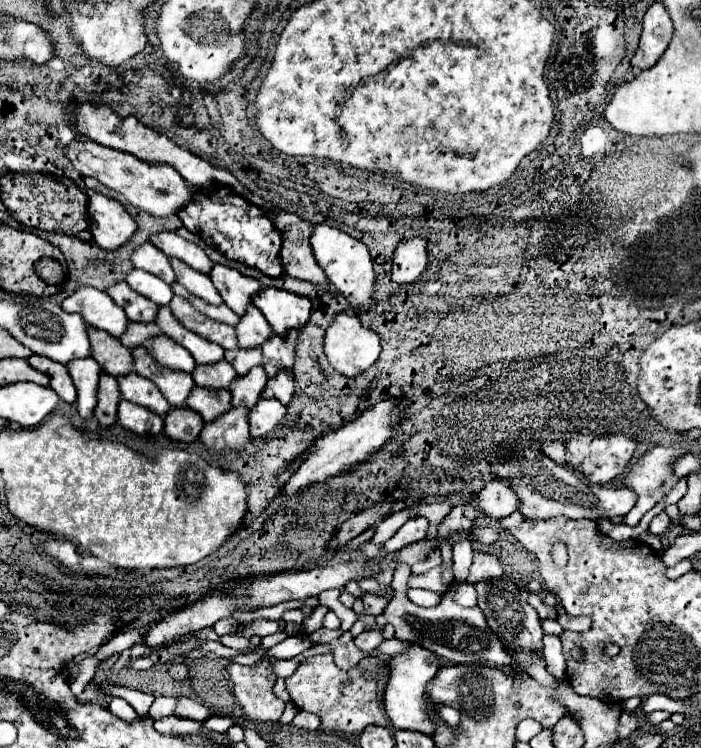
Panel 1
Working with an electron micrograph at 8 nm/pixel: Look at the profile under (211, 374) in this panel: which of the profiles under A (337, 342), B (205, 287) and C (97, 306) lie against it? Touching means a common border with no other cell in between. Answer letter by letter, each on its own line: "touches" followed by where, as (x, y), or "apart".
A: apart
B: apart
C: apart

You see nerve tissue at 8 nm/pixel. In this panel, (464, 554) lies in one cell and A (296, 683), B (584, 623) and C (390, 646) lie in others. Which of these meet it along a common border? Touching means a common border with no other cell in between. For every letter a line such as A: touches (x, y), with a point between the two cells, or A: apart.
A: apart
B: apart
C: apart

